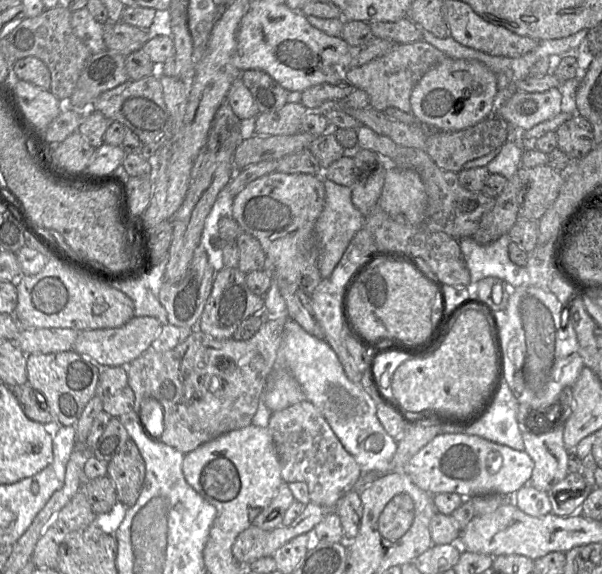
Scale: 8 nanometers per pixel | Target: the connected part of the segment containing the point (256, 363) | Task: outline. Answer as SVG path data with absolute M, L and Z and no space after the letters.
M267 319L259 331L246 341L232 338L218 340L199 329L193 329L184 342L171 350L157 352L150 346L127 366L128 386L135 395L133 410L147 435L153 441L187 454L223 434L252 424L267 377L274 368L288 319Z

